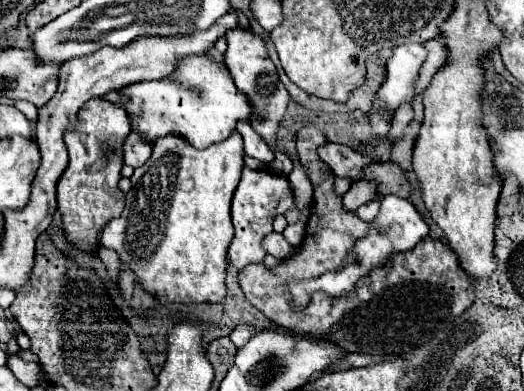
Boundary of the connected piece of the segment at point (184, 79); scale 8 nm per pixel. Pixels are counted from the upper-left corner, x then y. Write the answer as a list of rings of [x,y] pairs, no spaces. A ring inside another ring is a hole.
[[[206,53],[180,61],[172,75],[160,81],[140,81],[136,85],[126,85],[118,93],[126,97],[122,107],[132,121],[132,129],[140,131],[148,143],[166,135],[180,135],[192,143],[192,147],[204,149],[228,139],[238,121],[250,123],[254,115],[248,97],[236,89],[226,65],[210,59]]]

